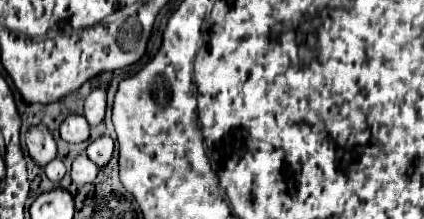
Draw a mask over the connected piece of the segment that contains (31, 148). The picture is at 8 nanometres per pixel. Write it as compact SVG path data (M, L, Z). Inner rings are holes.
M33 126L27 132L27 152L37 162L37 166L45 168L51 160L57 158L57 144L51 132L45 126Z

